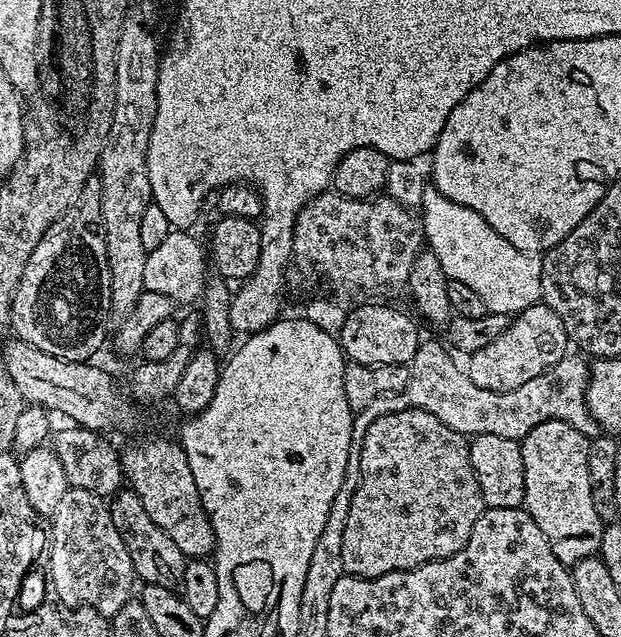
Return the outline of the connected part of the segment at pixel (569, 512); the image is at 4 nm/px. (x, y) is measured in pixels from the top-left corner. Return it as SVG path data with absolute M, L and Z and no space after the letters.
M561 420L542 422L519 441L526 478L522 507L538 522L538 530L546 534L554 558L569 566L599 553L605 525L590 498L590 470L586 470L588 442L589 437Z

